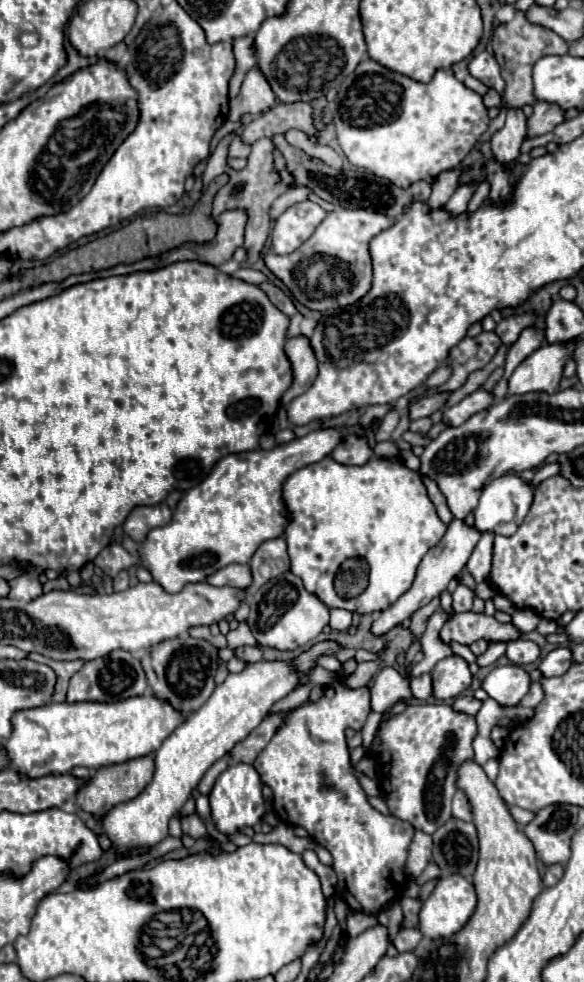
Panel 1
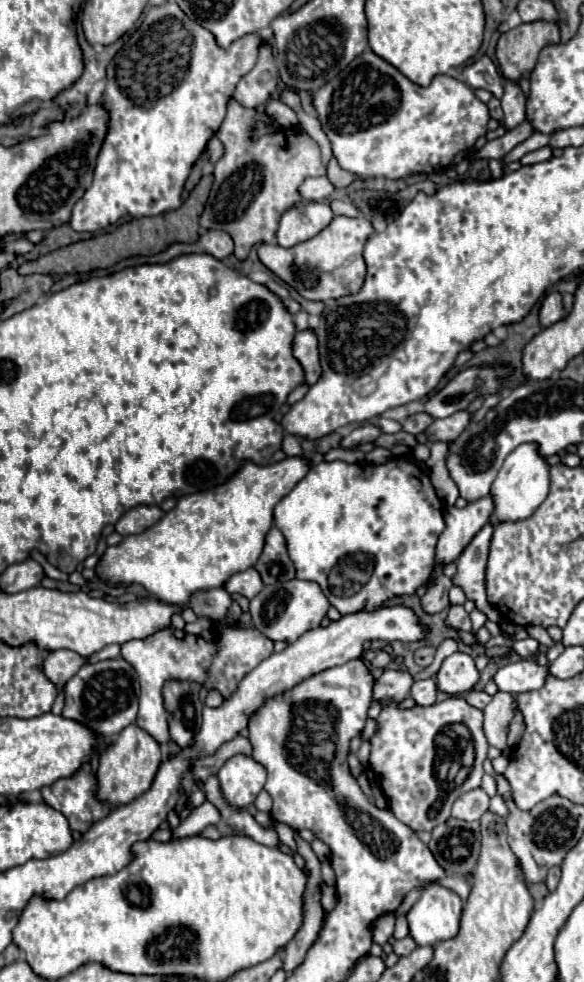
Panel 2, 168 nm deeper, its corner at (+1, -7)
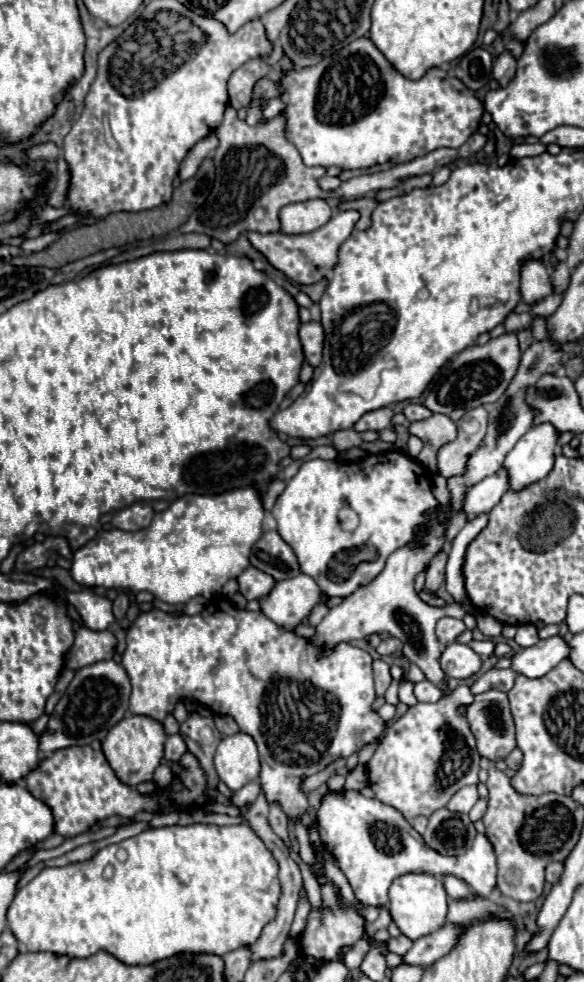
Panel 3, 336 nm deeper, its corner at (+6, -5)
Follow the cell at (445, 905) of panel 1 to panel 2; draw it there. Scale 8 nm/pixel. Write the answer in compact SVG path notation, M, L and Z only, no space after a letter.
M429 883L407 913L409 935L417 945L435 945L435 941L453 939L459 931L461 911L463 901L455 891Z

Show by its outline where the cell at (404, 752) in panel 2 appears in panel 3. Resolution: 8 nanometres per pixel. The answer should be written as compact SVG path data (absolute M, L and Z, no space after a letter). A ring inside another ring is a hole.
M458 685L448 697L442 697L438 703L416 703L390 725L386 737L376 747L372 759L366 763L368 785L378 801L396 807L408 821L412 821L418 815L430 817L434 811L446 807L446 803L458 789L478 783L480 755L476 751L476 739L468 727L466 717L458 713L458 707L470 705L472 699L474 695L470 687ZM454 739L462 739L464 747L470 751L470 767L452 783L442 783L438 775L442 769L442 757L450 749Z

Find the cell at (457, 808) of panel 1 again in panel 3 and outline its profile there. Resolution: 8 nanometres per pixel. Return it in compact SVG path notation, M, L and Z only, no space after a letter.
M468 785L468 787L462 787L460 791L456 791L446 807L454 813L468 813L476 801L478 801L476 785Z

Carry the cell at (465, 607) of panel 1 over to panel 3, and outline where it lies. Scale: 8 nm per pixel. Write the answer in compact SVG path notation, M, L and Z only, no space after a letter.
M442 617L436 625L436 637L442 645L450 645L452 641L456 641L458 635L462 635L466 631L466 625L462 619L452 619L452 617Z

